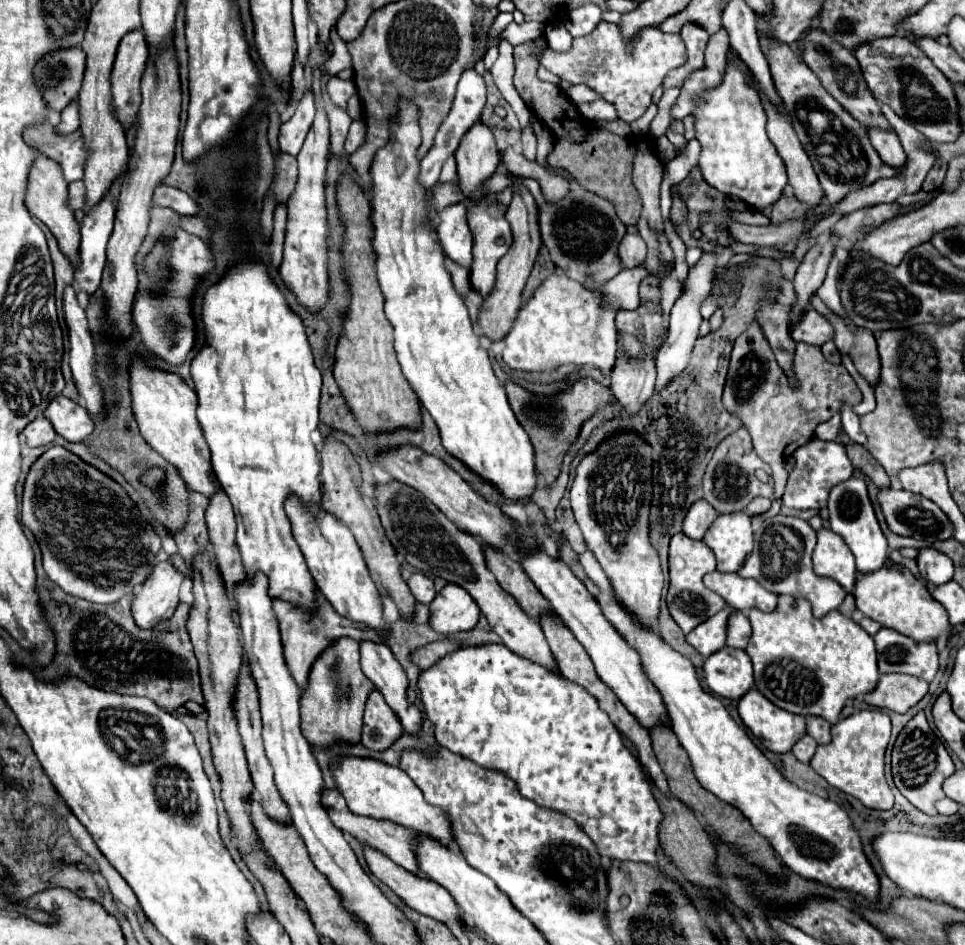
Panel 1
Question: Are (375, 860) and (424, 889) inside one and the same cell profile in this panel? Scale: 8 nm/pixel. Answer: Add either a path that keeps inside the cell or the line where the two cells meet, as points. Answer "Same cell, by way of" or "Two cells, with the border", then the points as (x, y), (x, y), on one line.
Same cell, by way of (400, 876)

